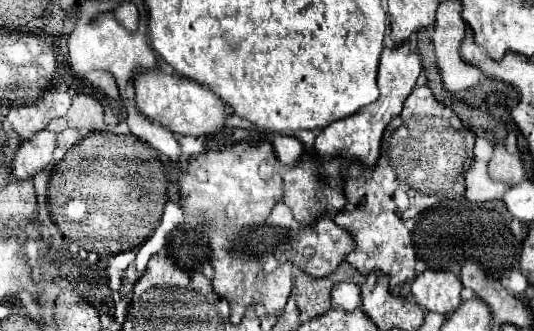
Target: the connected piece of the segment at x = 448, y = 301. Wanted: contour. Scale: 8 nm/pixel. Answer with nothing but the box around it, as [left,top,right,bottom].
[413,270,461,314]

